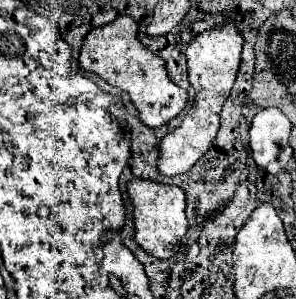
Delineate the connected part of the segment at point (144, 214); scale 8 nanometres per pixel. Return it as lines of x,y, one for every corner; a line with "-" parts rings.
130,180
126,188
130,202
134,206
134,240
136,244
152,254
154,258
166,260
172,258
180,250
180,240
188,232
188,222
186,222
186,194
178,186
168,186
168,184
158,184
150,180

